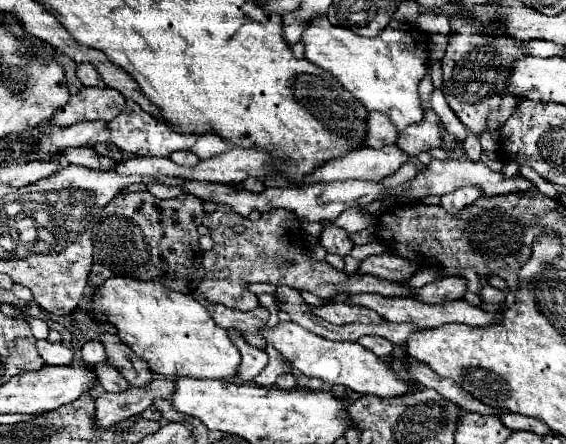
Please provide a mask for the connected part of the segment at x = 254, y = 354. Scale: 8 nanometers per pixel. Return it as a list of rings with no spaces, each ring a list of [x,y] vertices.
[[[229,333],[229,337],[237,345],[237,349],[241,351],[241,365],[237,367],[237,379],[253,381],[253,377],[259,375],[263,371],[263,367],[267,365],[267,353],[247,345],[239,333]]]

